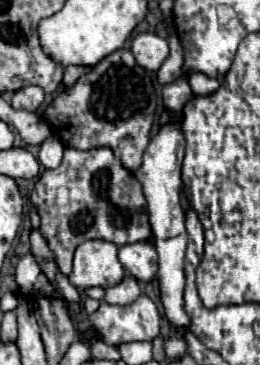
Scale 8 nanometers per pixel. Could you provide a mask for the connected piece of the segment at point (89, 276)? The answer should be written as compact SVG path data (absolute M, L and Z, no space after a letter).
M84 241L74 255L70 283L84 287L110 287L124 279L124 267L118 261L118 247L108 241Z

